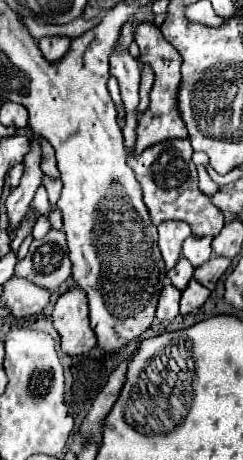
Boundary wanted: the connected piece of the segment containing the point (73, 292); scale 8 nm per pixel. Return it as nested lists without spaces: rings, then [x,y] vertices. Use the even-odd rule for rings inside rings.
[[[82,288],[66,290],[54,310],[52,322],[60,334],[60,348],[64,354],[86,354],[96,346],[96,334],[88,322],[88,302]]]

